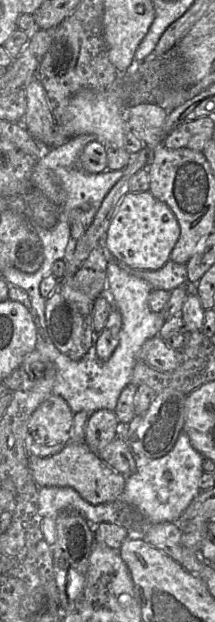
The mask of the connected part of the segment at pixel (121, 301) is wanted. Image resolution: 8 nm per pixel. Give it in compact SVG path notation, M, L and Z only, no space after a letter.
M116 259L108 261L106 294L111 299L114 307L116 307L121 314L122 327L120 330L119 344L109 360L105 362L102 362L97 358L84 357L79 361L70 359L68 356L60 352L52 342L47 331L45 318L44 326L42 326L40 320L35 320L37 330L37 342L35 349L42 355L47 356L56 367L56 380L53 386L53 394L61 396L68 403L74 414L80 411L95 412L100 409L107 409L115 413L118 398L122 390L131 382L132 371L139 359L139 352L143 344L148 339L157 336L162 325L166 321L161 312L153 312L149 307L148 297L152 290L152 285L150 285L147 281L126 272L123 268L120 267L119 262Z

